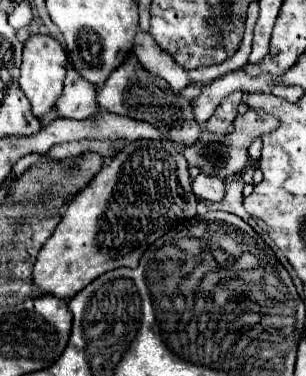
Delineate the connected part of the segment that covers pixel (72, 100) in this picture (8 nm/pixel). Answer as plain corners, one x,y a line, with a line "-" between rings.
70,65
64,81
64,93
56,101
56,111
68,119
88,119
98,113
96,95
98,87
80,77
80,73

